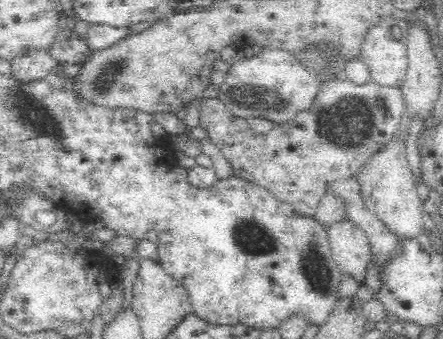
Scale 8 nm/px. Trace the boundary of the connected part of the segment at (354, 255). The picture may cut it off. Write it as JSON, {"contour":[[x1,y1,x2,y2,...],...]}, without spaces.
{"contour":[[347,220,332,224,326,230,334,261,341,274,351,277,360,285,364,284,372,256,363,230]]}

